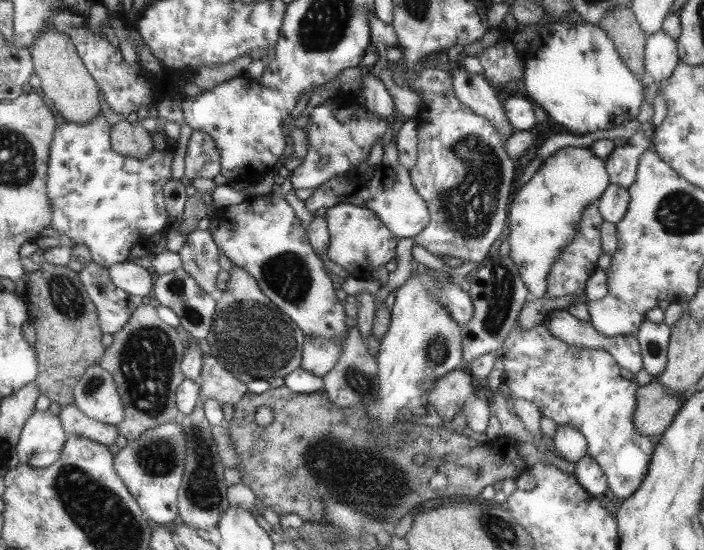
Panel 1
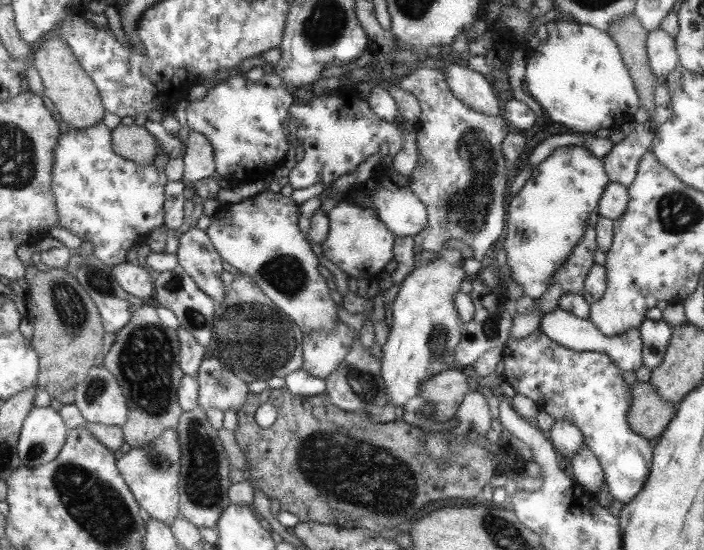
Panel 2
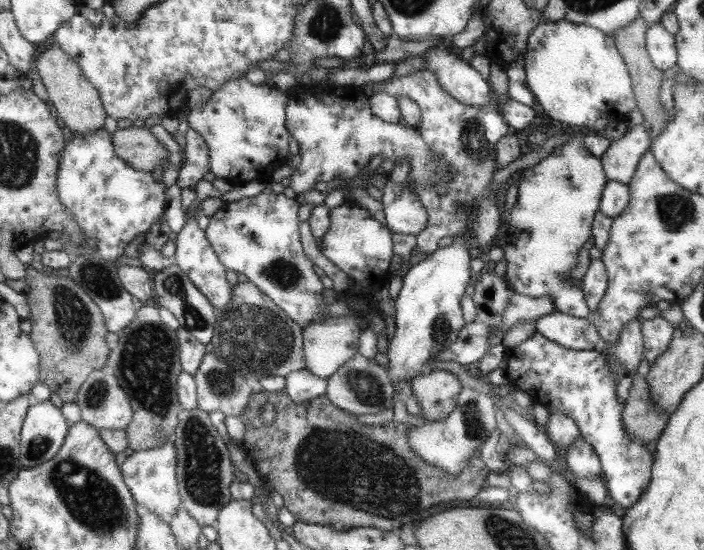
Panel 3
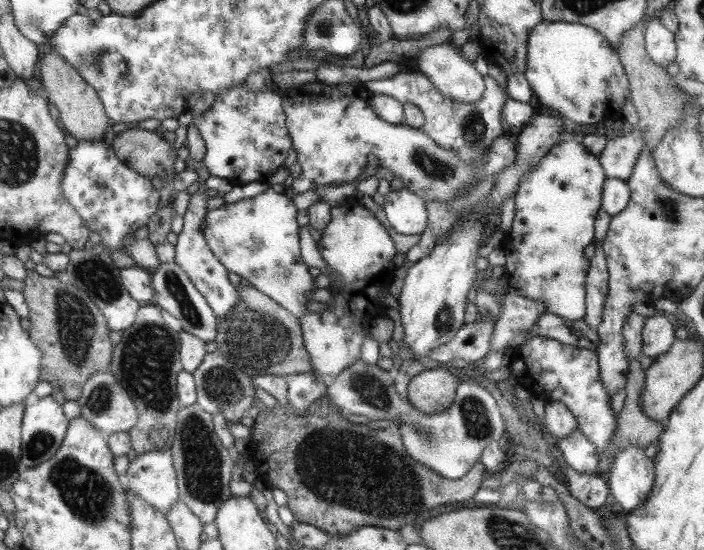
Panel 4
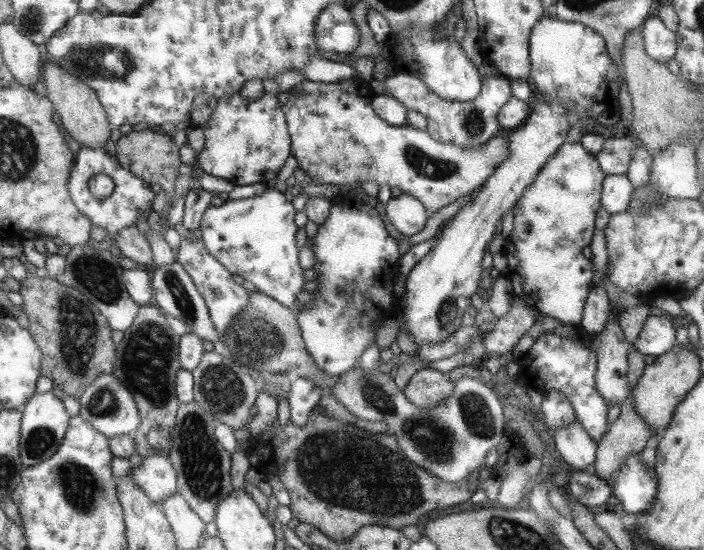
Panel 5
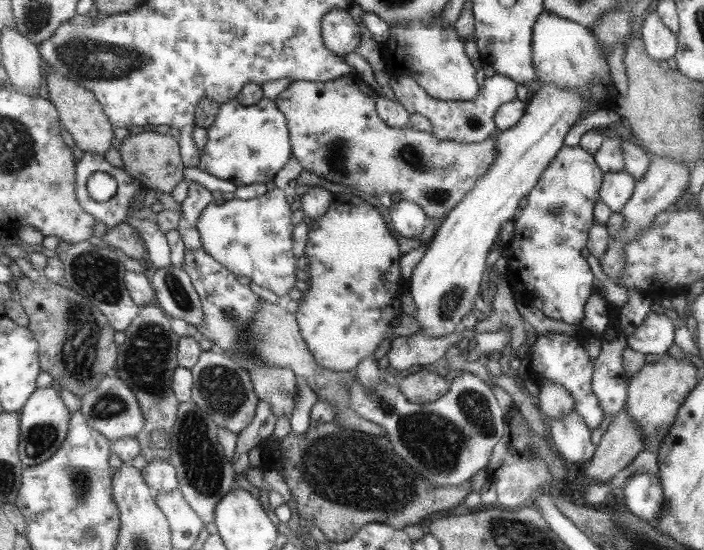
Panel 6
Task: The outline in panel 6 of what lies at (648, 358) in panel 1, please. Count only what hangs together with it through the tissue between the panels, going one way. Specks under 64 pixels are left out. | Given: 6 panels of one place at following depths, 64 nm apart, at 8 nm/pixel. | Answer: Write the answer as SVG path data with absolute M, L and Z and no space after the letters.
M650 311L641 327L627 337L627 346L636 352L664 355L674 344L675 319Z

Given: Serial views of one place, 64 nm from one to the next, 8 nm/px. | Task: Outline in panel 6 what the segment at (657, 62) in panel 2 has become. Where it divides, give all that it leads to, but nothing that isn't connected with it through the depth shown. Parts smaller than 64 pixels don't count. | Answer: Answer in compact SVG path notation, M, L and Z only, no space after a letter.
M656 12L647 15L642 24L641 39L645 41L645 52L655 61L666 62L676 56L680 42L677 33L671 30Z

